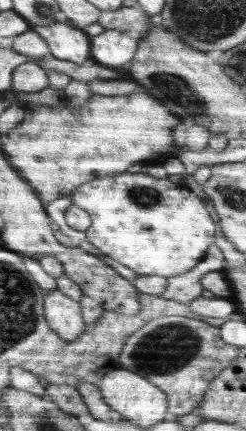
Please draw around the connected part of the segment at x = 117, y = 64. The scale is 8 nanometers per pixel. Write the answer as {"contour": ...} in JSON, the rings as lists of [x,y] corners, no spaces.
{"contour":[[[104,29],[90,38],[91,56],[96,62],[128,74],[129,64],[138,48],[136,39],[121,30]]]}

